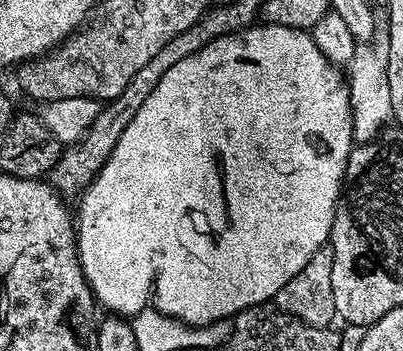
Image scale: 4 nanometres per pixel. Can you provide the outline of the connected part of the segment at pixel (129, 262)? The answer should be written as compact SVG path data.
M266 22L256 23L254 26L245 29L244 32L234 32L228 36L217 38L213 42L209 42L209 46L205 46L201 50L189 54L189 58L181 58L181 62L177 62L177 66L172 66L170 70L165 70L165 74L161 74L161 82L157 82L153 94L149 94L149 98L145 98L145 103L141 106L141 110L137 110L137 115L133 117L133 122L129 122L129 126L125 126L125 130L121 133L121 138L117 138L117 146L113 146L109 158L103 163L99 173L96 174L90 186L83 191L82 196L78 197L77 200L77 204L79 204L79 216L77 212L75 244L79 247L81 270L85 274L87 285L91 288L91 294L95 297L98 307L100 309L108 308L105 310L117 317L133 318L137 313L144 312L150 305L156 312L171 316L183 324L202 326L204 324L217 324L230 321L238 312L243 312L246 308L254 308L257 304L267 304L274 301L275 295L285 286L287 281L293 278L309 262L313 254L319 248L324 247L331 239L335 204L339 200L343 175L347 169L347 159L353 147L351 90L344 73L342 76L339 72L342 71L336 65L332 64L329 58L325 58L325 54L321 54L321 50L317 46L315 39L311 37L310 31Z

